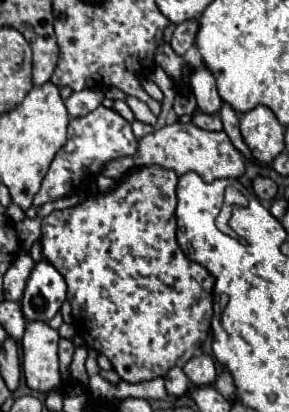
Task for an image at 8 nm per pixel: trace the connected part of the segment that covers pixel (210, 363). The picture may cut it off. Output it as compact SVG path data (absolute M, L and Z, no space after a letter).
M200 354L194 356L186 366L184 366L186 376L190 378L192 384L196 386L208 386L216 380L216 366L214 366L214 358L208 354Z

